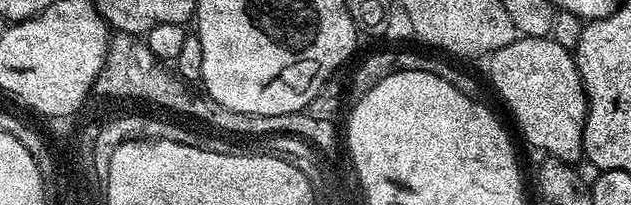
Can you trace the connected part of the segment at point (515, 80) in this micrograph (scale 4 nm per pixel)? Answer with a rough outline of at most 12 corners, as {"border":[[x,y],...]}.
{"border":[[516,37],[491,82],[523,138],[583,158],[587,93],[574,53]]}

